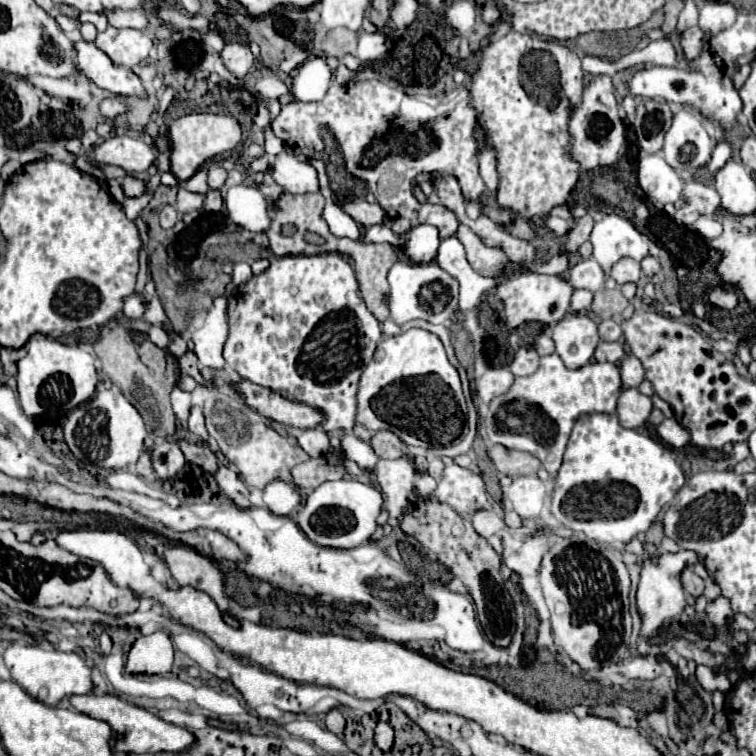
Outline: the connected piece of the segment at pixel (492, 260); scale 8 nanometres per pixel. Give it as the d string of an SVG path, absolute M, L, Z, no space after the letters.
M463 224L459 225L456 237L463 244L471 267L485 277L495 277L509 263L507 255L499 247L483 245L483 241Z

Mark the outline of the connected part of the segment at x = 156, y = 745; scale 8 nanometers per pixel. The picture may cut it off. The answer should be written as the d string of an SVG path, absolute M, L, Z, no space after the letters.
M91 693L91 695L71 697L69 701L77 711L81 711L93 719L101 719L101 721L109 723L113 733L117 733L117 737L121 737L121 741L117 741L119 753L159 753L159 751L183 753L195 743L195 735L189 733L187 729L171 725L171 723L159 719L157 715L149 713L147 709L141 709L129 701L119 699L117 695L95 695L95 693Z

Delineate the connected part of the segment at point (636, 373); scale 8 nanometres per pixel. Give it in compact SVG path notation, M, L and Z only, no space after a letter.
M627 355L627 357L621 361L619 371L621 371L621 381L623 381L625 387L639 387L639 383L645 379L643 365L641 365L641 361L637 361L637 357L633 357L633 355Z

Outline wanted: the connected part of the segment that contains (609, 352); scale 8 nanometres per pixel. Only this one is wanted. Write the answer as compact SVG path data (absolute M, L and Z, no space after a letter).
M601 343L595 351L597 361L609 361L609 363L619 363L625 357L625 349L621 343Z

